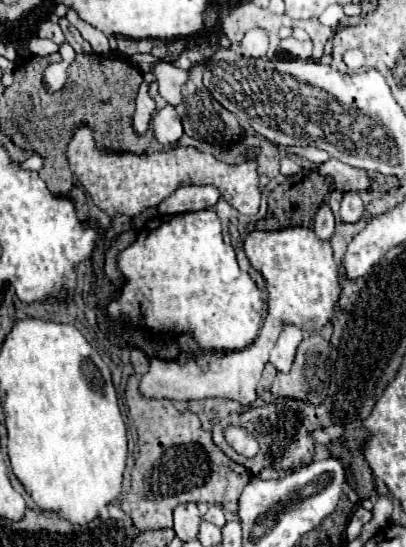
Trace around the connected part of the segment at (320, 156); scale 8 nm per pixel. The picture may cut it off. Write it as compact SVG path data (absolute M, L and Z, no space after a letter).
M280 148L280 150L286 152L286 154L304 156L304 158L312 160L312 162L326 162L326 160L330 158L326 152L322 152L322 150L318 150L318 148Z

